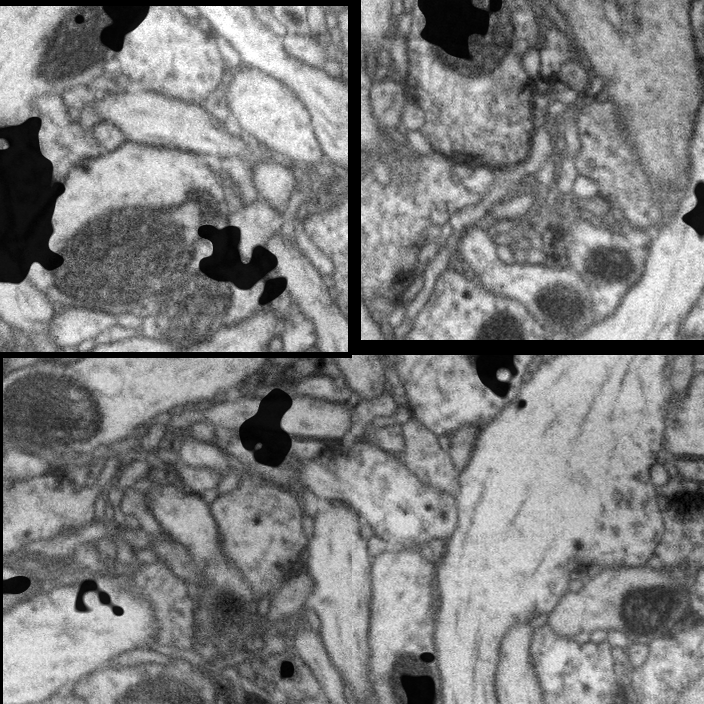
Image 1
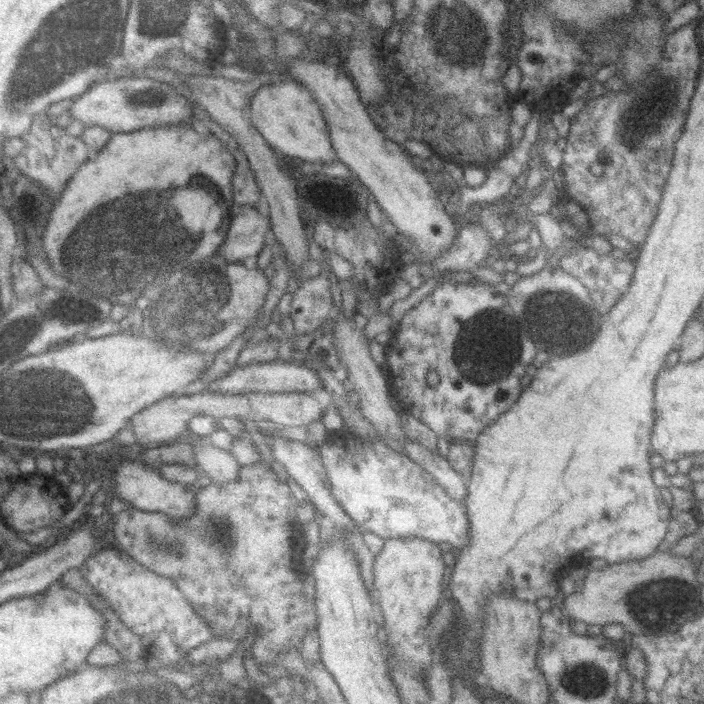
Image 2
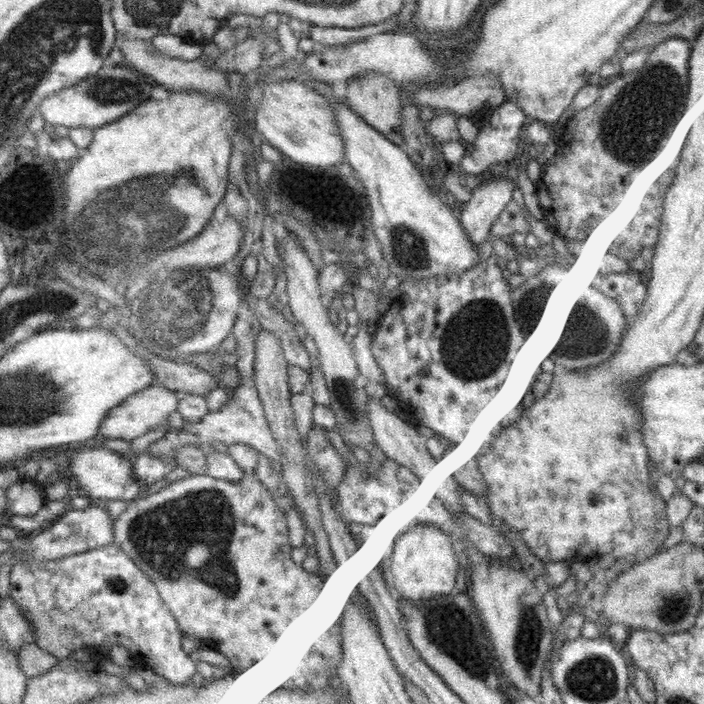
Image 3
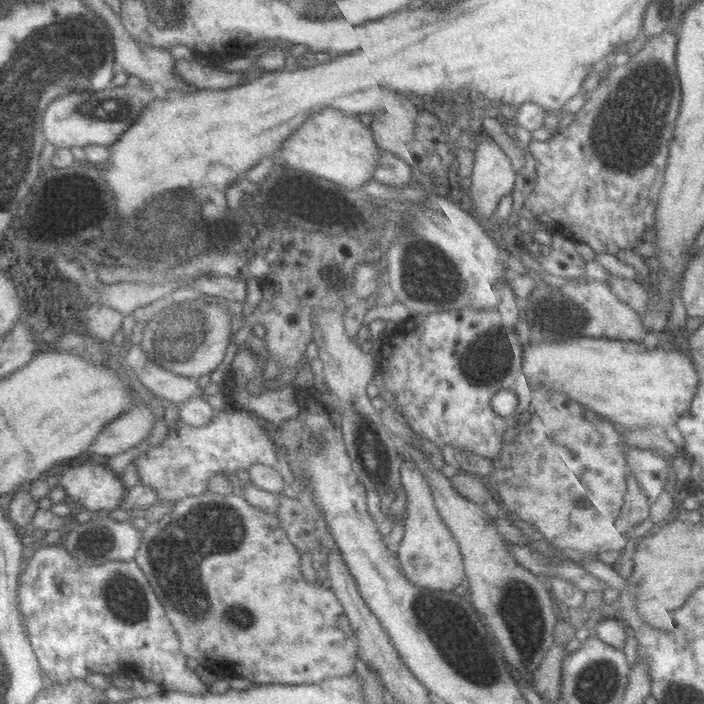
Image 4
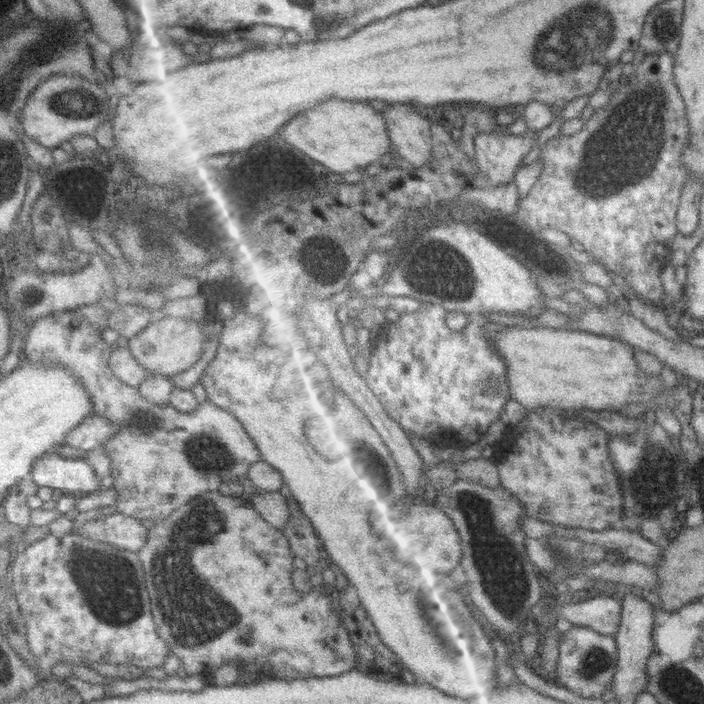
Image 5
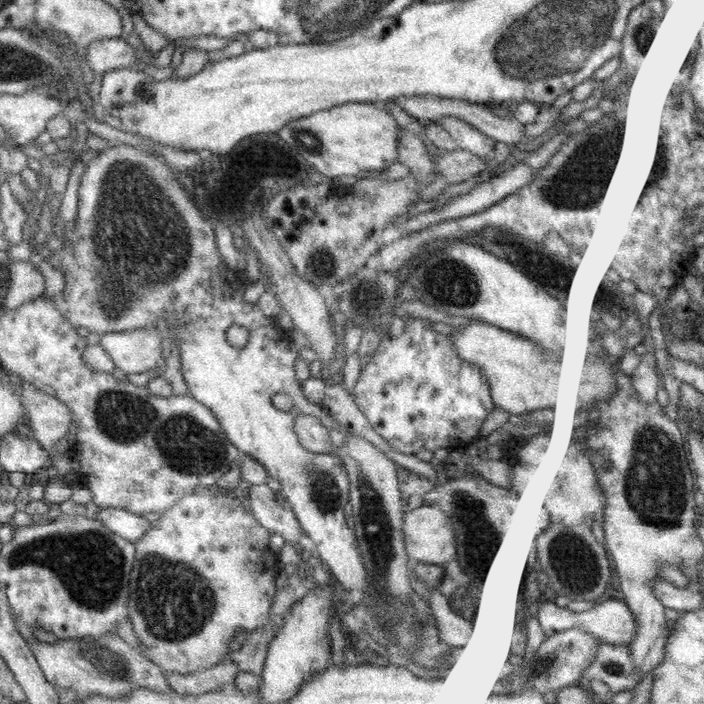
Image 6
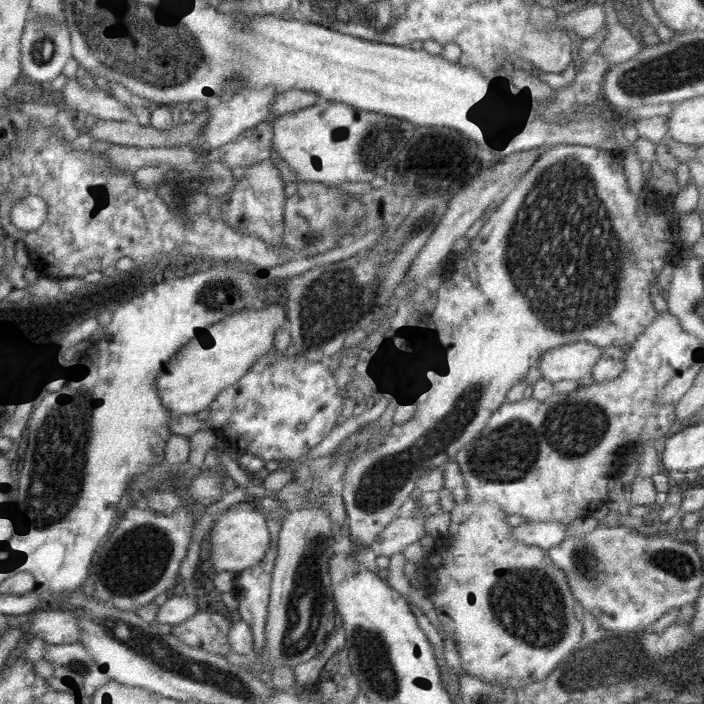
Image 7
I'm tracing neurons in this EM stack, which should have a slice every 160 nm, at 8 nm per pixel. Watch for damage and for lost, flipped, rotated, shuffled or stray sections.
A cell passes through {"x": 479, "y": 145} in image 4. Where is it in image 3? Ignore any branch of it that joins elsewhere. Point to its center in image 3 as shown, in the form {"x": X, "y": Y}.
{"x": 487, "y": 200}

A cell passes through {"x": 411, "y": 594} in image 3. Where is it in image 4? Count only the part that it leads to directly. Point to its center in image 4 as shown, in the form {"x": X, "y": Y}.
{"x": 429, "y": 557}

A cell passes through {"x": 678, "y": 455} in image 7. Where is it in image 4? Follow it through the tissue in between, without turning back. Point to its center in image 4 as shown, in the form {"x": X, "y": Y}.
{"x": 97, "y": 487}

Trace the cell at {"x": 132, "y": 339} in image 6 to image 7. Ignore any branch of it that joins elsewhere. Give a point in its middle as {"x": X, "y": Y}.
{"x": 567, "y": 364}

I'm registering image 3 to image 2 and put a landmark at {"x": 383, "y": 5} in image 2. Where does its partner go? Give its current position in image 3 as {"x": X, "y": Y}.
{"x": 376, "y": 0}

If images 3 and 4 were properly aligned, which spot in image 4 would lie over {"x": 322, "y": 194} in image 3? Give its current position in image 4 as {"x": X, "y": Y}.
{"x": 336, "y": 210}

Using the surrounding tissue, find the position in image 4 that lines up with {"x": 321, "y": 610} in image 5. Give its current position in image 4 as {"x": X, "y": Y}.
{"x": 325, "y": 615}

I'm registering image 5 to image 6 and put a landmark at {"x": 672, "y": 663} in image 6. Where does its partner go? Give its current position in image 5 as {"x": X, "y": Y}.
{"x": 667, "y": 656}

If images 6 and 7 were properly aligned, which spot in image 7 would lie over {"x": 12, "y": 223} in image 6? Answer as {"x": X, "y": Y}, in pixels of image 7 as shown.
{"x": 677, "y": 228}

